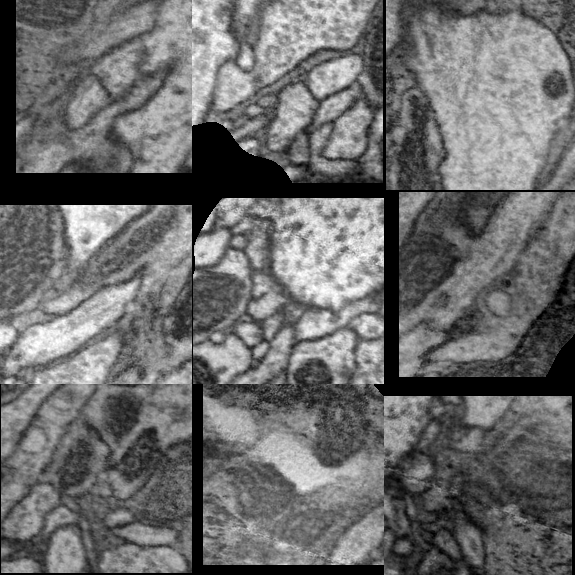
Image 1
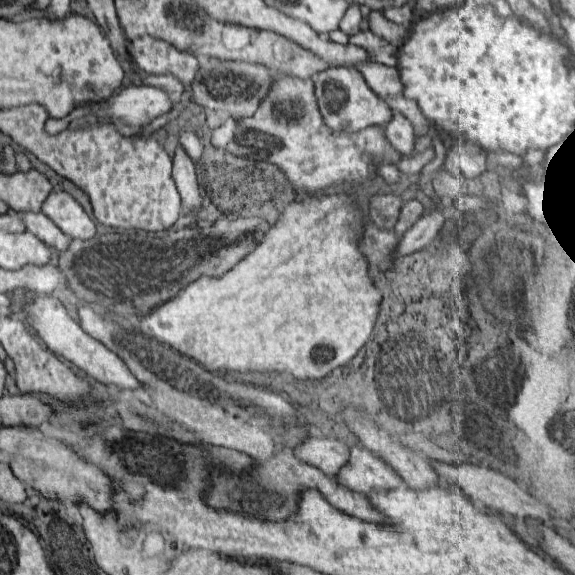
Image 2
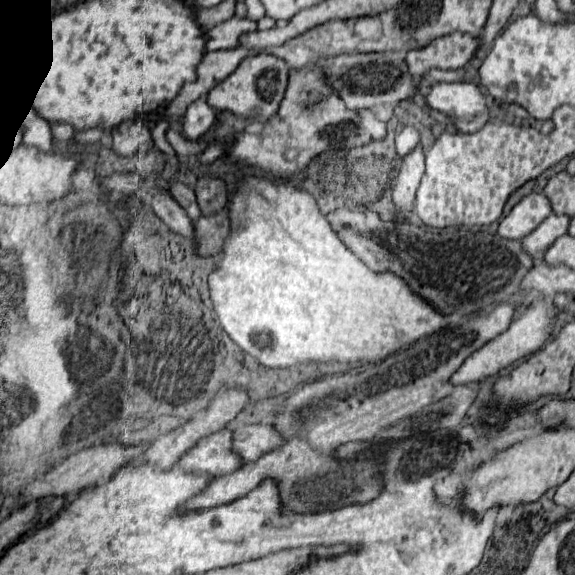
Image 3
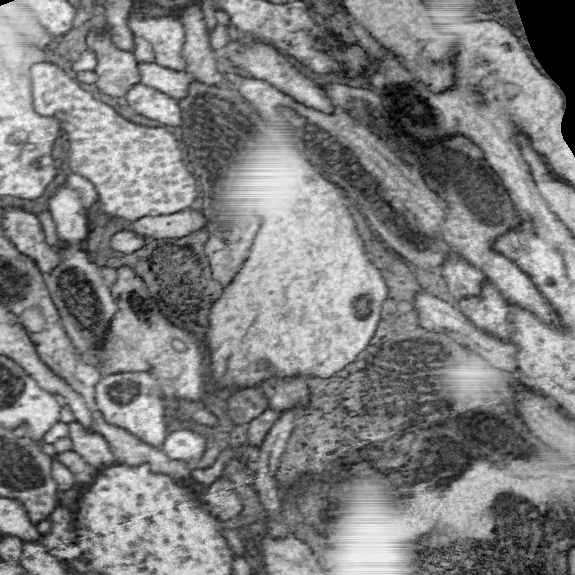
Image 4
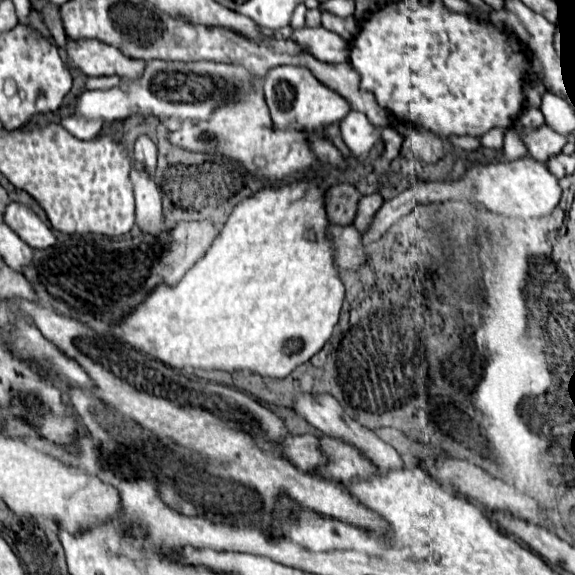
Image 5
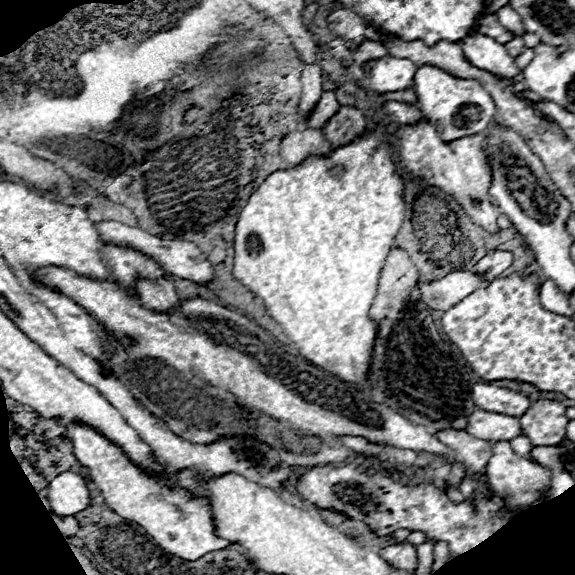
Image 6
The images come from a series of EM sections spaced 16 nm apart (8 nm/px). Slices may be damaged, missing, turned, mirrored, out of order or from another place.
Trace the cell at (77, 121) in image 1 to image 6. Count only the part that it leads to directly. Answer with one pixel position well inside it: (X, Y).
(161, 296)

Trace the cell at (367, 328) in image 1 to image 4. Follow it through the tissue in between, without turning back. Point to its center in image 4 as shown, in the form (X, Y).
(190, 446)

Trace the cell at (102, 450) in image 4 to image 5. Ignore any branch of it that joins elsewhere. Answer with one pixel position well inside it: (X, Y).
(327, 48)

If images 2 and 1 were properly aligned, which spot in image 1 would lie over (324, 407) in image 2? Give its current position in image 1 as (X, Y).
(44, 83)

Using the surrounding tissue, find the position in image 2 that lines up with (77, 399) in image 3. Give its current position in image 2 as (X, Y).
(507, 422)

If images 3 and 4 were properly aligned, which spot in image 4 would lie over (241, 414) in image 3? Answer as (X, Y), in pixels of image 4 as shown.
(440, 297)

